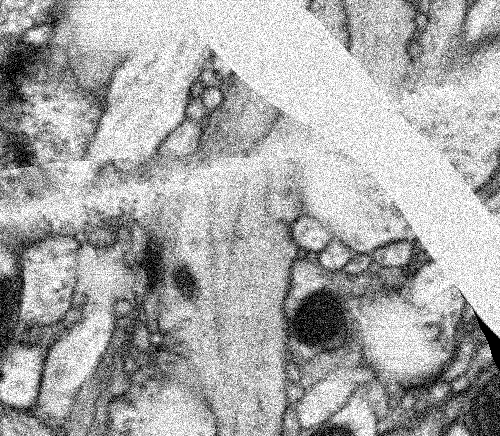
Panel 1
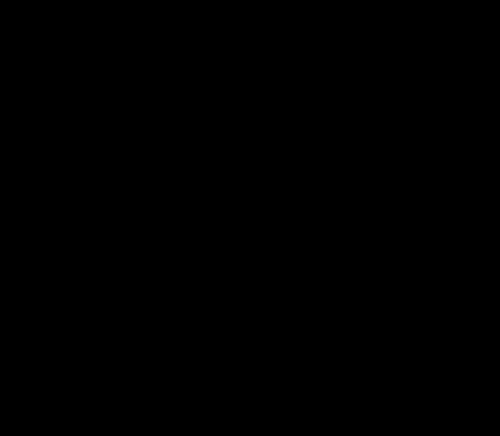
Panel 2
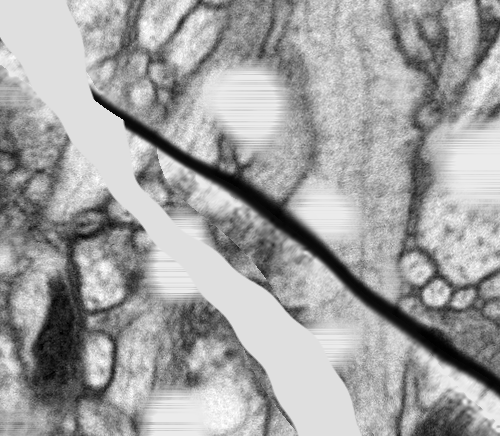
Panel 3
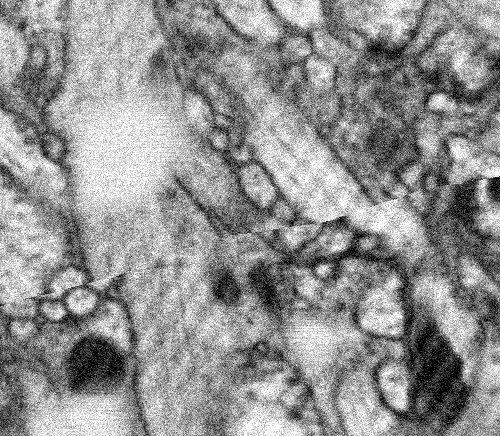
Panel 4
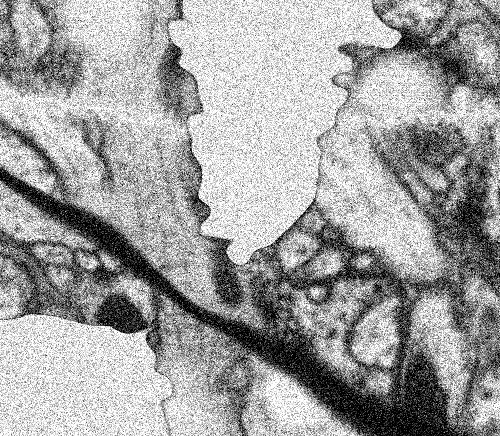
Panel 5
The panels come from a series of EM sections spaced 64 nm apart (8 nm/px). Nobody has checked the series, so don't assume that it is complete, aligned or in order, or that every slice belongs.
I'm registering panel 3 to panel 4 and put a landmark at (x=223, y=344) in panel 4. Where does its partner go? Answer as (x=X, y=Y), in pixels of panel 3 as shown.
(x=316, y=301)

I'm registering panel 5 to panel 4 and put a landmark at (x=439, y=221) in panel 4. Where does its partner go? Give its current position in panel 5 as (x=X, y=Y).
(x=449, y=225)

